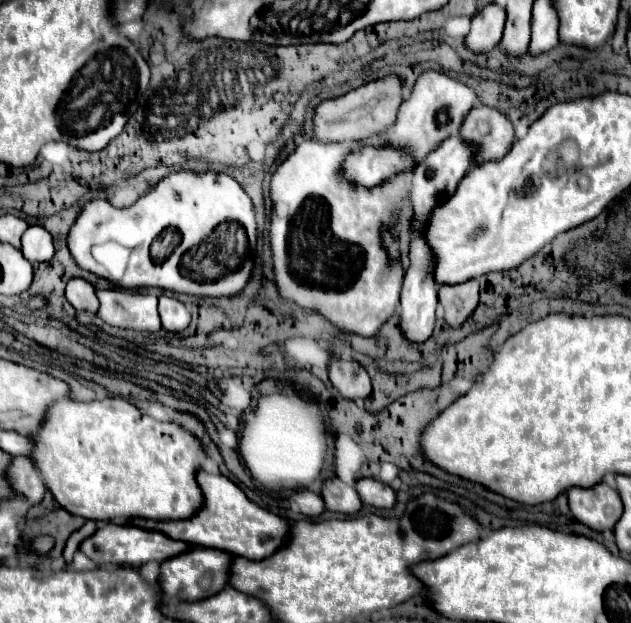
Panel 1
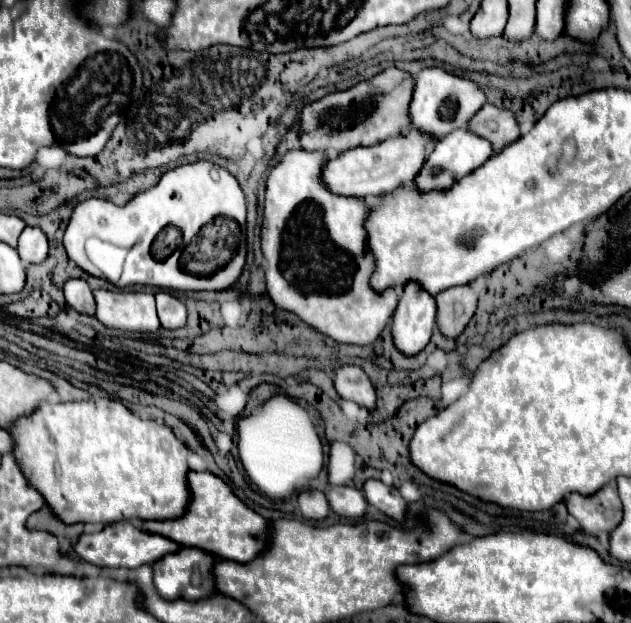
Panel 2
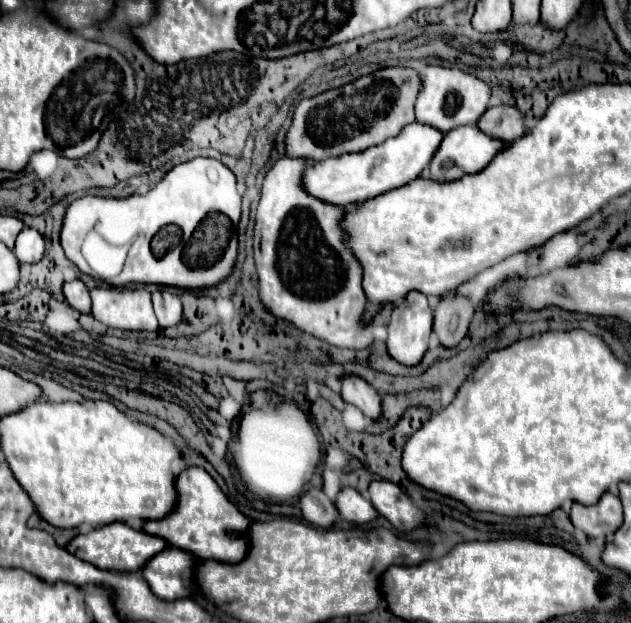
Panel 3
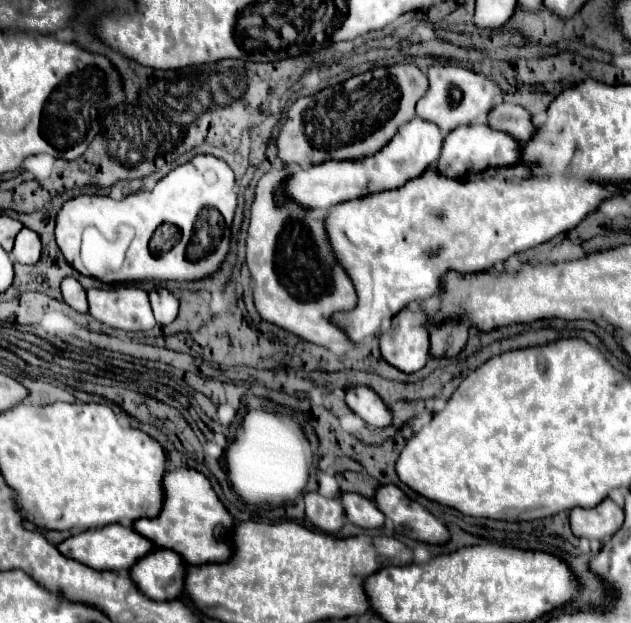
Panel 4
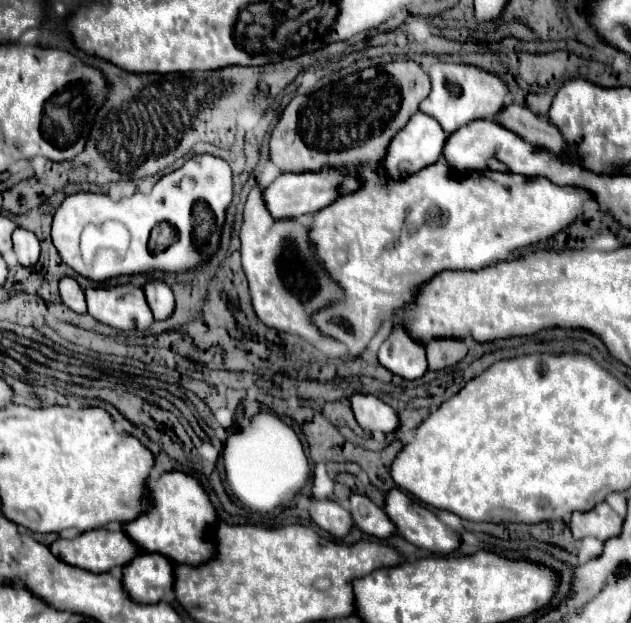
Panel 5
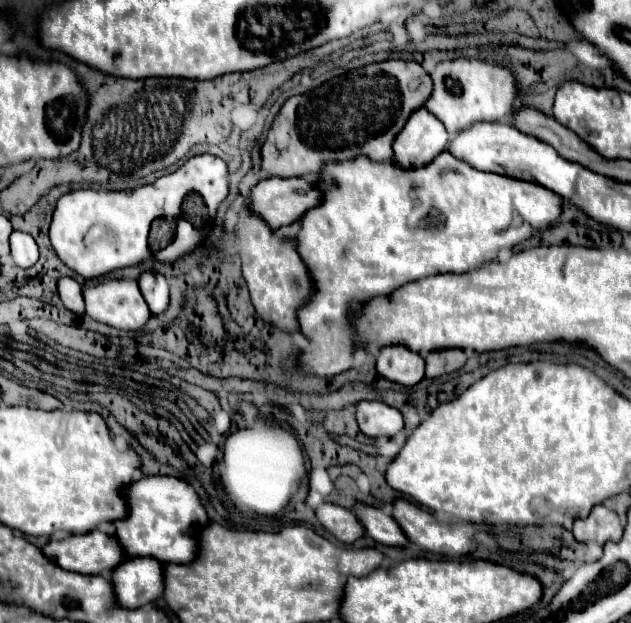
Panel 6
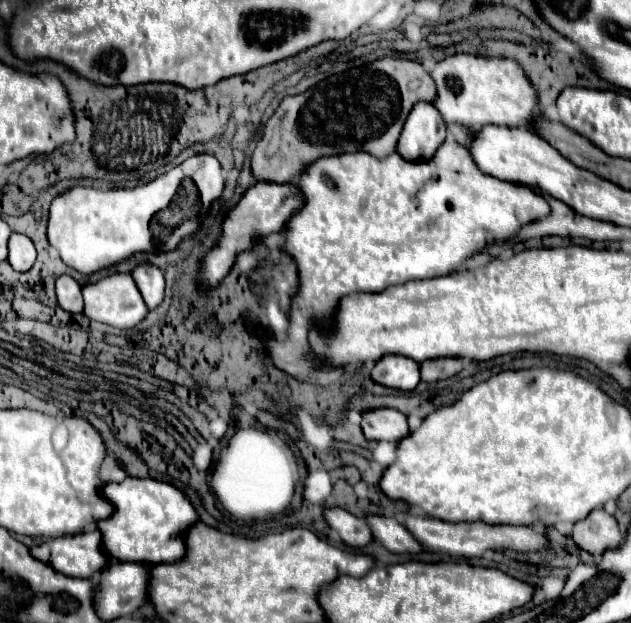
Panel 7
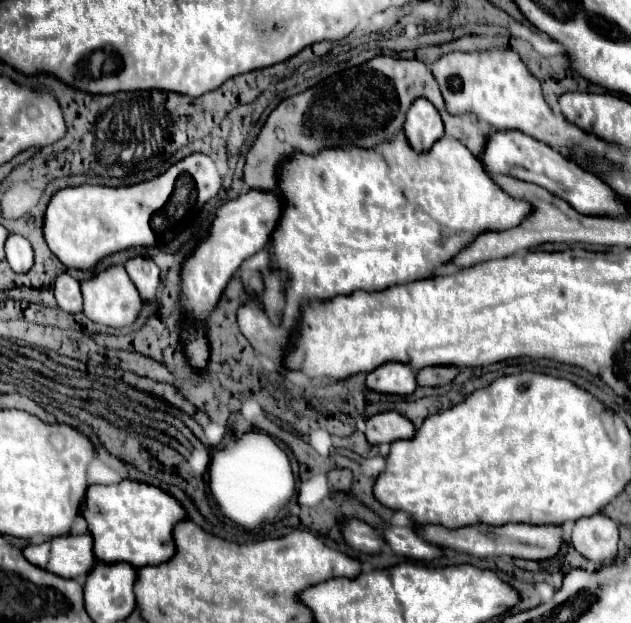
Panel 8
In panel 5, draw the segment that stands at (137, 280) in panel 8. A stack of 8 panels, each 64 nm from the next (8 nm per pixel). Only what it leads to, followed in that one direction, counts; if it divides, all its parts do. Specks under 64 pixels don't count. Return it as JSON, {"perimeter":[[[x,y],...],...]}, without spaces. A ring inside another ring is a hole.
{"perimeter":[[[148,282],[144,286],[146,300],[156,320],[168,320],[174,314],[174,294],[166,282]]]}

